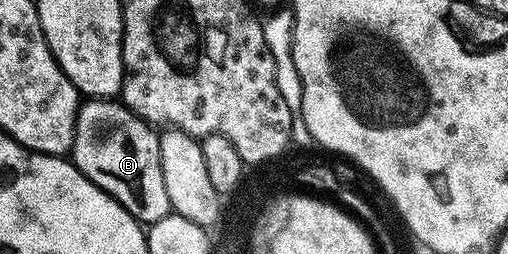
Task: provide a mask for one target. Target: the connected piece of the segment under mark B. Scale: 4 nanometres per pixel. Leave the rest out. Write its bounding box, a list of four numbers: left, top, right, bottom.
[71,98,171,226]

